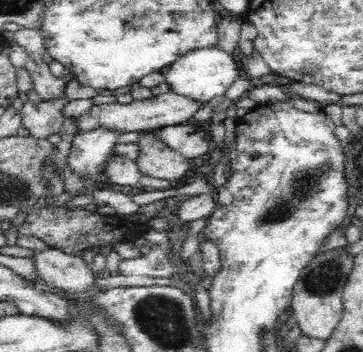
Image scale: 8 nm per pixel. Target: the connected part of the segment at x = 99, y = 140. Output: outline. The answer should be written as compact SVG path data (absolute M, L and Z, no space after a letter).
M107 126L81 129L75 135L68 155L69 167L81 179L96 176L104 166L108 153L121 141L121 135L125 132L121 128Z

